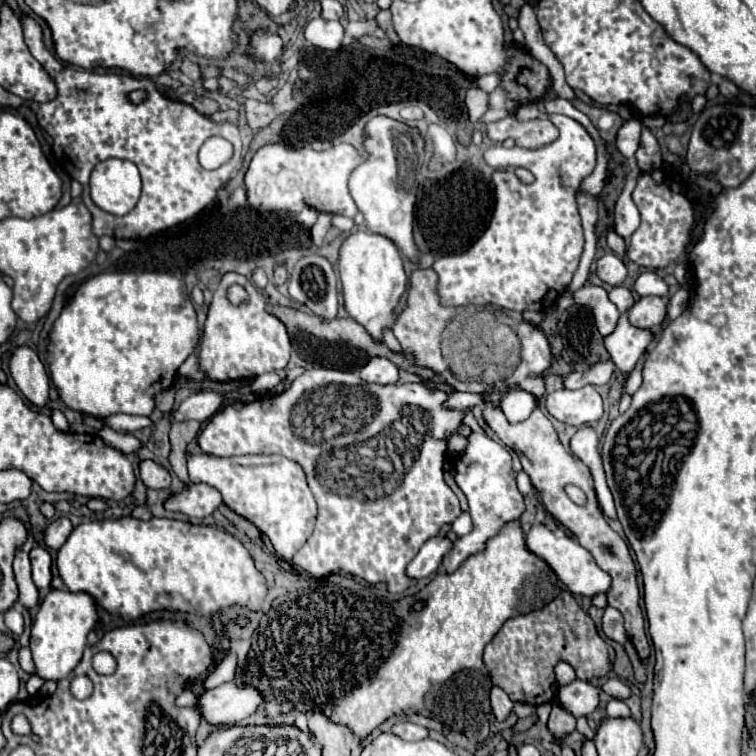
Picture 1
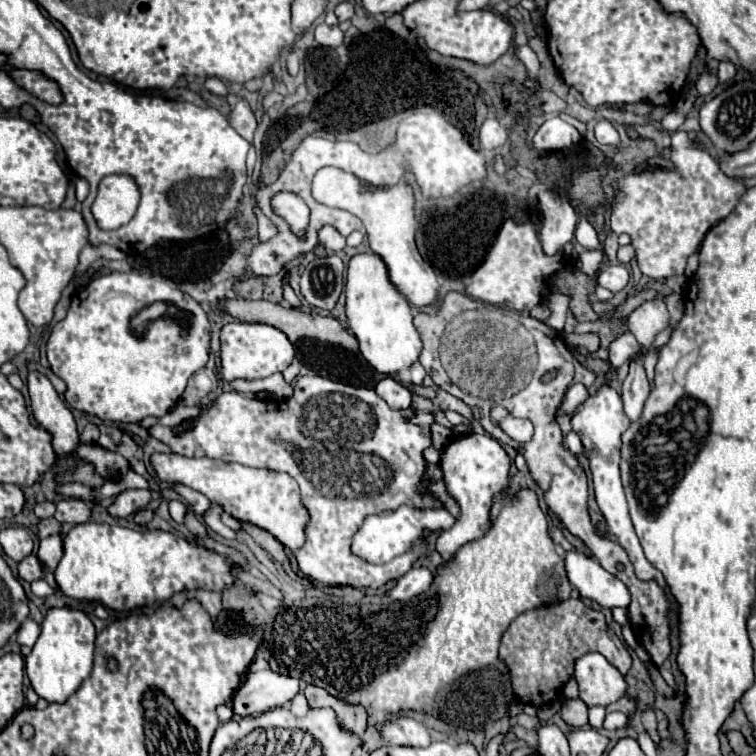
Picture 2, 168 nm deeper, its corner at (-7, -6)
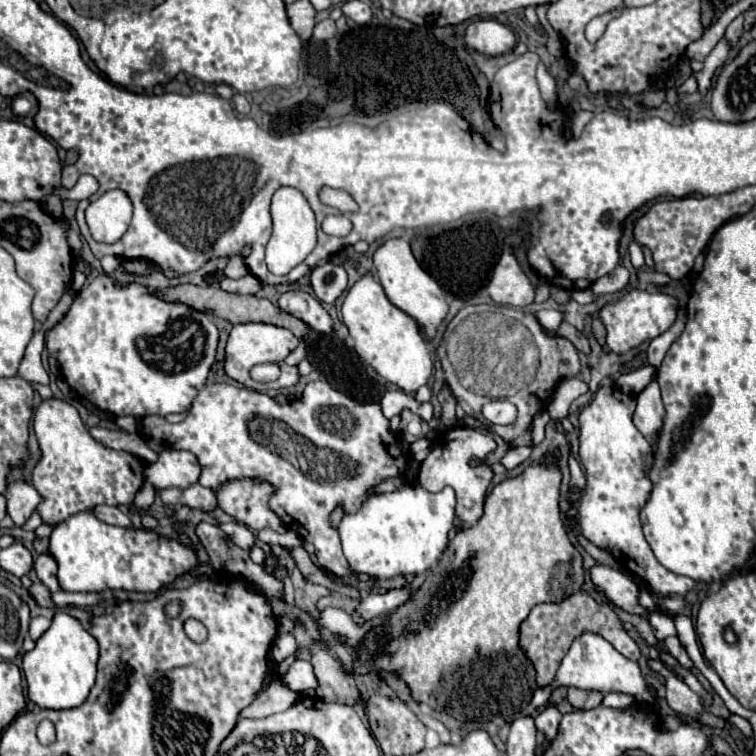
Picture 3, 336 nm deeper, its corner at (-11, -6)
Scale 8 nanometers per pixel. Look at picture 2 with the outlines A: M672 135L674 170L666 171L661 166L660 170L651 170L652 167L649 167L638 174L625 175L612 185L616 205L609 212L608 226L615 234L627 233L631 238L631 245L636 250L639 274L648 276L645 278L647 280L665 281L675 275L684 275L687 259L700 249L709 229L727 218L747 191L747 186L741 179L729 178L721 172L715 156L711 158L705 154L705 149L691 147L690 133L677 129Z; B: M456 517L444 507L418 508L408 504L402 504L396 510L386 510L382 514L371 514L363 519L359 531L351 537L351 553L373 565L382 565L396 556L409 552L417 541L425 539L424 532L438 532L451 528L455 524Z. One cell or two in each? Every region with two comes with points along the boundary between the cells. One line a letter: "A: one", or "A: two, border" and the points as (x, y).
A: one
B: one

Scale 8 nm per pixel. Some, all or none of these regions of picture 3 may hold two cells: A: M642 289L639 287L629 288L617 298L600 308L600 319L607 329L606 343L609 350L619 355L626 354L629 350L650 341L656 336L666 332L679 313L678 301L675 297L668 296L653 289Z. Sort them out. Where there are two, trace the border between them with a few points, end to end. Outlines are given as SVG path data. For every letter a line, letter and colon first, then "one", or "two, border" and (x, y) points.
A: one

